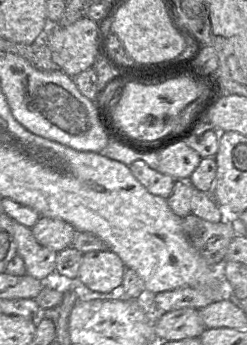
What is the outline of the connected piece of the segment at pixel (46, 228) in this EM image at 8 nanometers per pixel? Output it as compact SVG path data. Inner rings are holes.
M40 217L31 231L39 244L55 252L60 252L71 247L77 230L63 220Z

